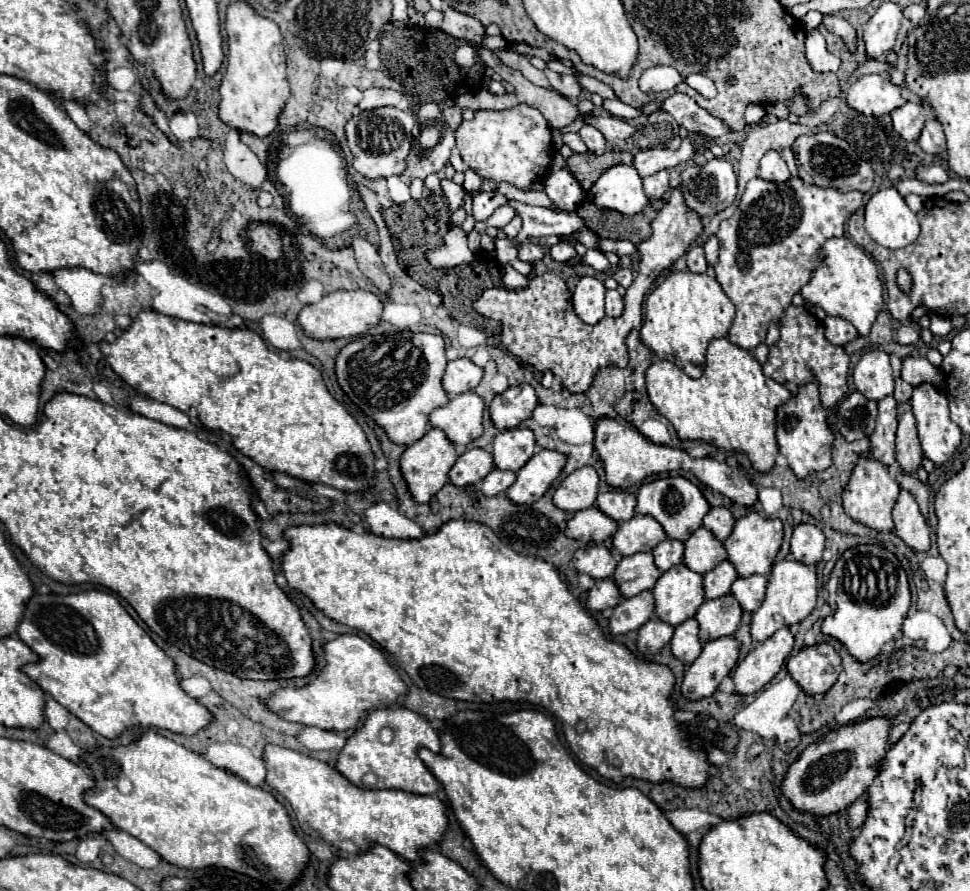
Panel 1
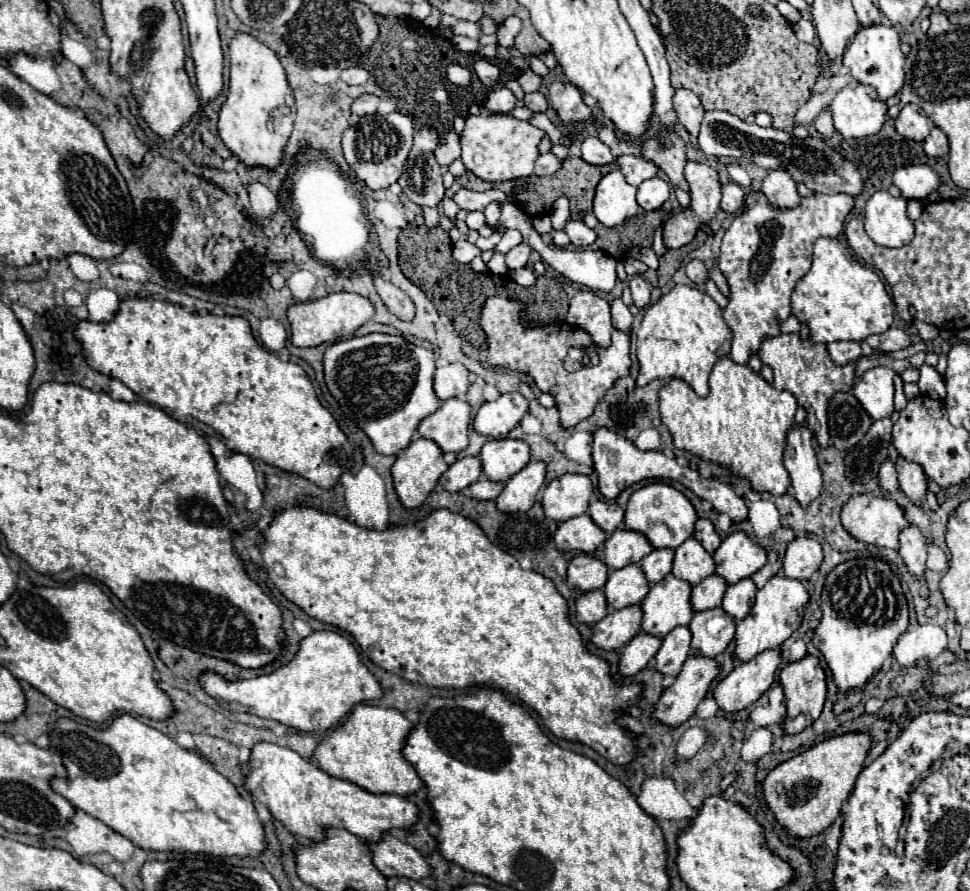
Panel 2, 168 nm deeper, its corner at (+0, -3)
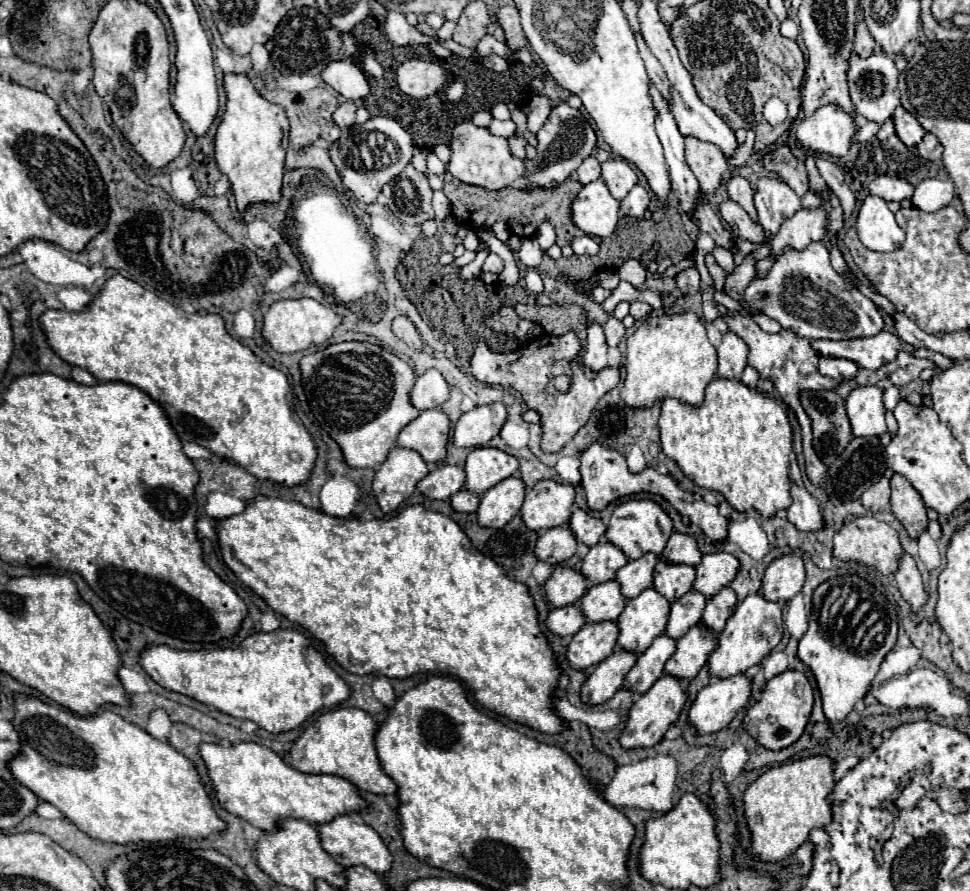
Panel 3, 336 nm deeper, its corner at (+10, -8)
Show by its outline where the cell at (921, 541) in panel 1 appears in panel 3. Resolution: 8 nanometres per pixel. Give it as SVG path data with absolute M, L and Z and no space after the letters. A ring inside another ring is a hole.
M908 552L900 556L900 568L894 572L894 578L902 598L912 606L912 610L920 610L926 602L926 590L922 584L922 574Z

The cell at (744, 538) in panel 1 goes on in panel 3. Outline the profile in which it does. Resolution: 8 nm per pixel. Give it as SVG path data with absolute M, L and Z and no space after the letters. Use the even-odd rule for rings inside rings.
M714 552L706 554L702 562L696 566L696 582L694 590L702 592L704 596L718 594L724 586L728 586L740 570L740 560L728 552Z

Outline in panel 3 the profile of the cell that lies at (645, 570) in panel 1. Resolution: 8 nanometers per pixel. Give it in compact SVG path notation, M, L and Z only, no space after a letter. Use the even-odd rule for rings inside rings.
M608 580L602 584L592 586L582 596L582 612L588 622L604 622L604 620L618 620L626 606L626 598L620 592L618 580Z

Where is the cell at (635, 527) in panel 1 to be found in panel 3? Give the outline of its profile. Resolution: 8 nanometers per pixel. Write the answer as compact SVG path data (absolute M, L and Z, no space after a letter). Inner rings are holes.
M602 540L596 546L592 546L590 552L584 556L582 574L592 584L600 584L600 582L612 580L616 576L616 572L626 562L628 562L628 558L626 558L626 554L618 546L614 546L608 540Z

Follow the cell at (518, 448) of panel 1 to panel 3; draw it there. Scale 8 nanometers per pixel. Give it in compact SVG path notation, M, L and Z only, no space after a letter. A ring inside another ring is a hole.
M474 448L466 458L466 488L484 494L504 478L518 470L518 458L502 452L500 448Z

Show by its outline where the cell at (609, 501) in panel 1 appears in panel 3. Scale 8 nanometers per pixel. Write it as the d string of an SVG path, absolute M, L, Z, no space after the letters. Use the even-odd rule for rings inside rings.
M574 508L572 518L570 518L570 528L576 534L576 538L580 542L584 542L586 546L598 544L606 532L606 524L600 518L590 516L588 512L584 512L580 508Z

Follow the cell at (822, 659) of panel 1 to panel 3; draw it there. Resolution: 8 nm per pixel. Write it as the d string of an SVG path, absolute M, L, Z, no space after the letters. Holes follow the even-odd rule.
M786 670L778 676L774 676L762 694L762 700L758 700L744 718L744 728L768 750L782 750L790 744L794 744L810 718L812 712L812 702L814 702L814 690L806 678L804 672L800 670Z

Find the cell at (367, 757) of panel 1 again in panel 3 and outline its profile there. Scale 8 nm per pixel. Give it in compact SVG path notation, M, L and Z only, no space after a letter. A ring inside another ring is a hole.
M338 708L326 712L312 722L290 748L290 764L306 774L334 774L364 792L396 794L396 782L382 770L376 754L378 722L360 708Z

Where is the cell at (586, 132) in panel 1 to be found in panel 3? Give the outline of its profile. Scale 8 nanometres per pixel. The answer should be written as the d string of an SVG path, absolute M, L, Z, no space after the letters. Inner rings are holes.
M588 156L588 160L584 160L580 164L580 168L576 170L576 178L578 182L582 184L588 184L588 182L594 182L596 178L600 178L600 162L596 160L596 156Z

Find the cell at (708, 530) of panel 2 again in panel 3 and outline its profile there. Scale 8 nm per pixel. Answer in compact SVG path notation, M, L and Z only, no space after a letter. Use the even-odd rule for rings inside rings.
M674 532L664 548L664 552L660 554L660 558L666 558L668 562L678 562L678 564L690 564L696 566L702 560L702 552L698 548L698 542L694 536L690 534L682 534L682 532Z

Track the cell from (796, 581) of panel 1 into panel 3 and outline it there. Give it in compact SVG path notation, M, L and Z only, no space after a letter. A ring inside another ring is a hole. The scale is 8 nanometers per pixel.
M760 592L750 594L736 606L726 628L718 634L718 648L708 658L710 676L728 678L746 672L754 664L760 664L782 640L782 626L782 604L766 600Z

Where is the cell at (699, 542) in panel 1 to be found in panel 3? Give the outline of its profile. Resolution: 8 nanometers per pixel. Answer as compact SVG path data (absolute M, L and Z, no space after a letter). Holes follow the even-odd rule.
M660 560L654 572L654 584L660 594L664 594L670 602L676 602L688 590L692 590L696 568L688 564L668 564L668 560Z

